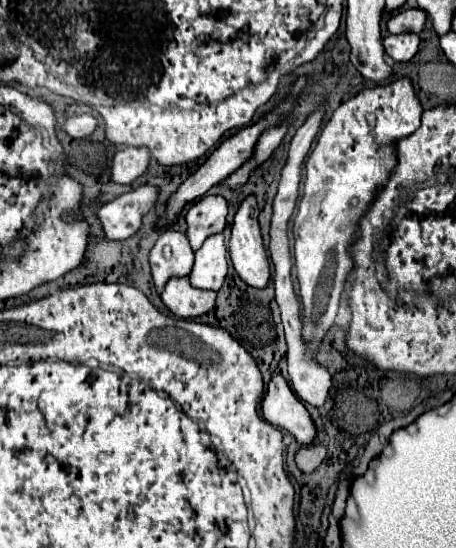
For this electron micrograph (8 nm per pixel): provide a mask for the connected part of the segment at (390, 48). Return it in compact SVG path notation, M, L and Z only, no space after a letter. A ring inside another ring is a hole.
M386 35L384 51L394 61L410 61L418 51L418 35Z

